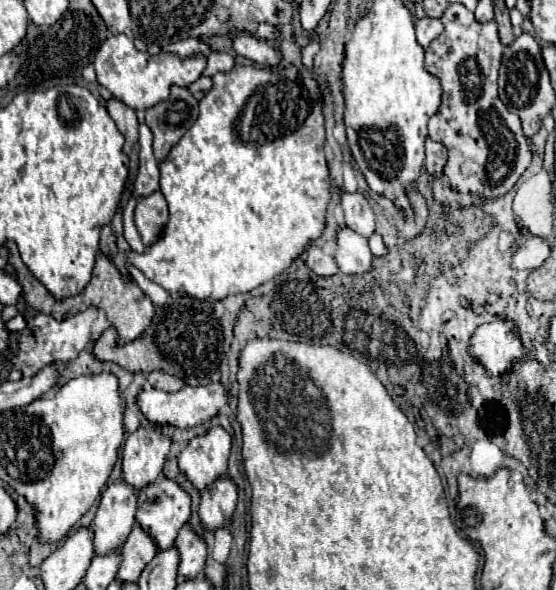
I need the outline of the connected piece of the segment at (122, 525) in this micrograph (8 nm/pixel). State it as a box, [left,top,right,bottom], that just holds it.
[92,479,138,555]

